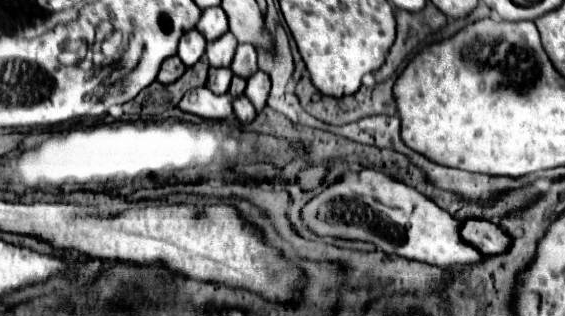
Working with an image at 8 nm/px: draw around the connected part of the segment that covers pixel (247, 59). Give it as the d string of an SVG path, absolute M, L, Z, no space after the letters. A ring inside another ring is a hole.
M239 45L235 59L231 63L231 71L243 79L249 79L257 73L257 53L251 45Z

